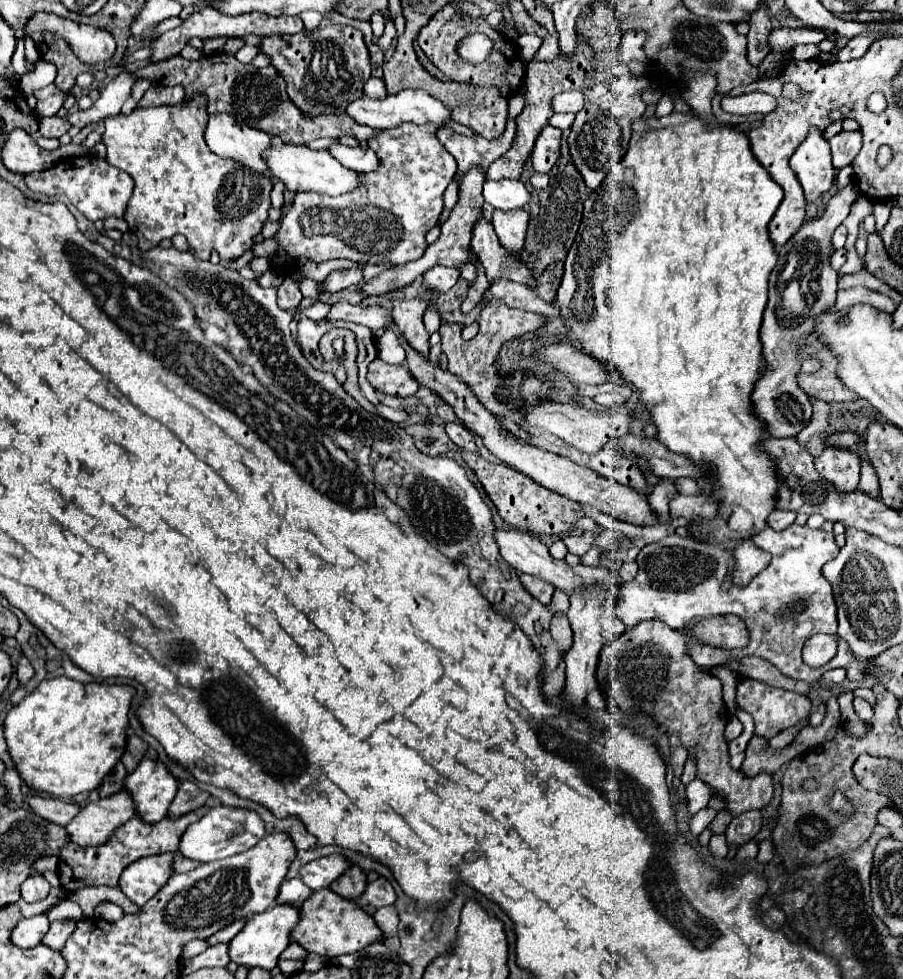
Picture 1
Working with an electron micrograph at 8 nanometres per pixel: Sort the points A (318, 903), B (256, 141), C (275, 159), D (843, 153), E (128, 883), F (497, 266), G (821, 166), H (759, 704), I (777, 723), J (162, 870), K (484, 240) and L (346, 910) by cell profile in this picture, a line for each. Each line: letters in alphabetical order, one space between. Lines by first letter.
A L
B
C
D
E J
F K
G
H I

